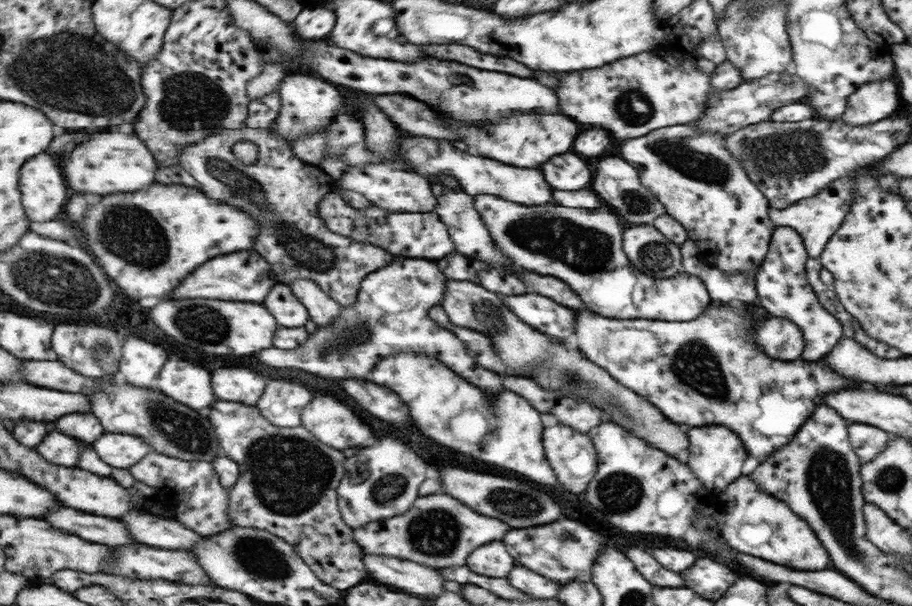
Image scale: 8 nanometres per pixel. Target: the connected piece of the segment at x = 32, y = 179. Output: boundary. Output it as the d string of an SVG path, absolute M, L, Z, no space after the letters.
M40 154L40 158L32 158L24 165L21 174L20 186L23 189L23 201L28 216L33 222L50 222L62 214L72 197L70 182L67 175L62 172L61 162L56 162L50 154Z

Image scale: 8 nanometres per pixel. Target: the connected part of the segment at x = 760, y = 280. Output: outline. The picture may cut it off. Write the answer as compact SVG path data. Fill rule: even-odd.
M788 226L775 227L769 253L762 267L755 272L757 303L768 314L788 319L792 324L796 323L796 326L801 327L806 342L803 358L820 359L839 344L844 333L840 321L824 310L818 303L810 282L804 280L806 278L804 264L809 260L806 250L806 244L803 243L803 238L797 231Z

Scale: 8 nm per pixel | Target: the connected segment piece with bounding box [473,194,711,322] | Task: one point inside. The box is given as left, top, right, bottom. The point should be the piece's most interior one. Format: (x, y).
(583, 248)

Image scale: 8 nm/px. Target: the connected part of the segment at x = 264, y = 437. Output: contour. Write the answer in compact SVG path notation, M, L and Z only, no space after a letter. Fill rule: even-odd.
M220 399L216 406L212 406L212 416L210 416L210 418L212 418L212 420L214 420L213 423L217 425L218 435L220 435L220 440L222 441L223 452L228 457L238 461L243 470L238 484L230 488L232 498L231 516L232 522L234 522L234 527L258 528L280 535L284 540L291 542L292 545L296 546L296 549L303 555L306 562L312 566L312 569L316 571L316 574L319 574L321 579L324 579L324 582L331 583L332 586L335 586L340 590L350 590L350 588L354 588L354 586L362 583L364 578L367 580L370 577L370 572L367 570L365 561L366 553L359 545L358 539L355 537L355 529L353 529L343 517L342 503L340 502L339 497L340 485L343 484L344 477L347 476L346 454L344 454L342 450L330 446L328 443L320 442L320 440L316 438L316 435L304 425L299 426L294 430L292 430L292 428L276 426L275 423L264 416L259 406L250 406L242 402L232 402Z

